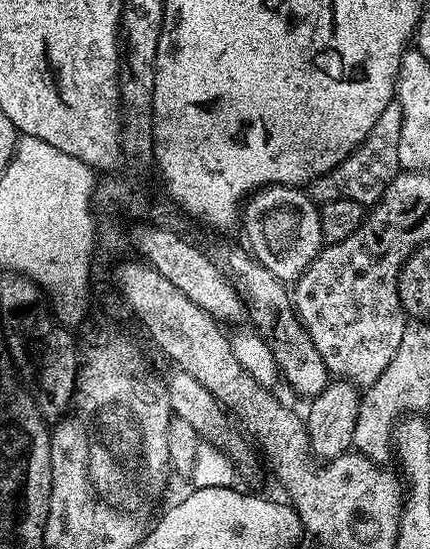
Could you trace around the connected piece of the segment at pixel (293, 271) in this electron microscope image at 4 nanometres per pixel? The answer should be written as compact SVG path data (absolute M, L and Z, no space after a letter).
M268 185L251 193L244 205L244 225L246 221L245 244L254 260L284 283L297 281L324 247L318 211L319 206L302 187Z

